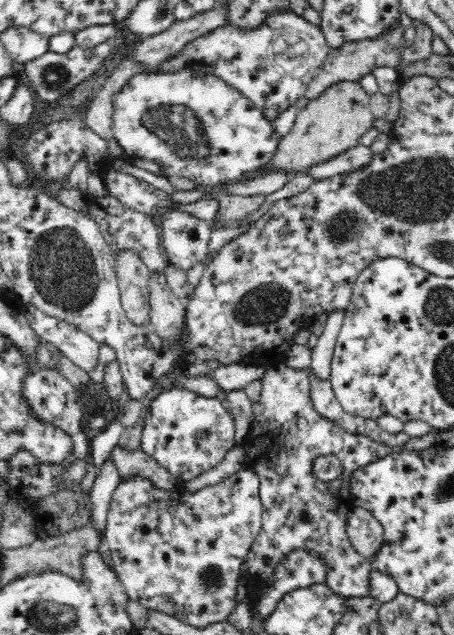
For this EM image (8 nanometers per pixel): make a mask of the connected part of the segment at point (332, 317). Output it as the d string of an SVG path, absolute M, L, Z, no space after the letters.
M333 311L328 315L325 328L312 349L312 362L309 369L319 379L330 377L330 363L334 347L344 322L344 311Z

